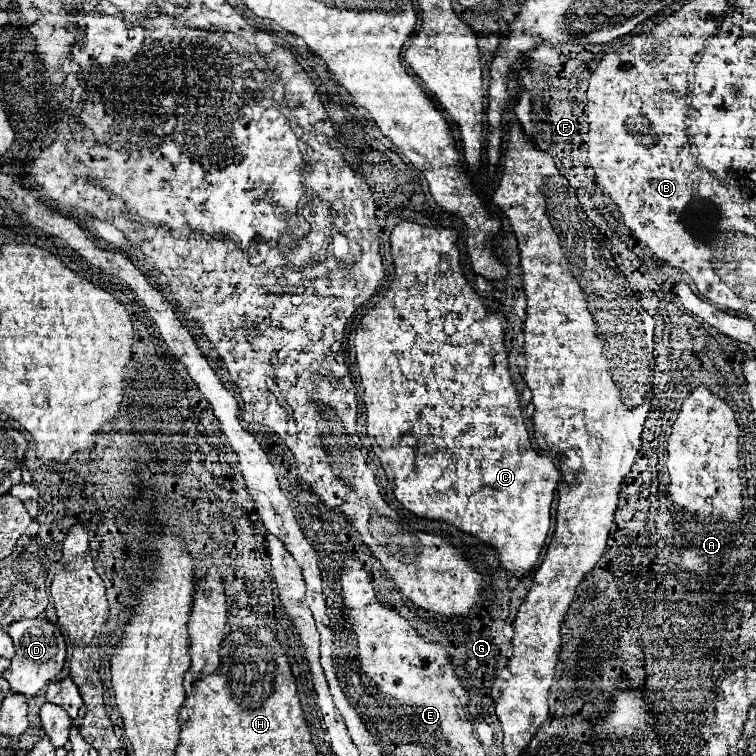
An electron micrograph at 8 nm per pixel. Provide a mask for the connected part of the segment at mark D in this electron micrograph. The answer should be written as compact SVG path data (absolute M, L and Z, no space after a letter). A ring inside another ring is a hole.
M44 615L32 619L18 619L10 625L10 637L16 647L16 655L10 661L10 667L4 671L4 679L10 683L14 693L32 697L40 693L48 683L56 681L58 673L64 667L66 659L66 643L60 629L48 621Z

